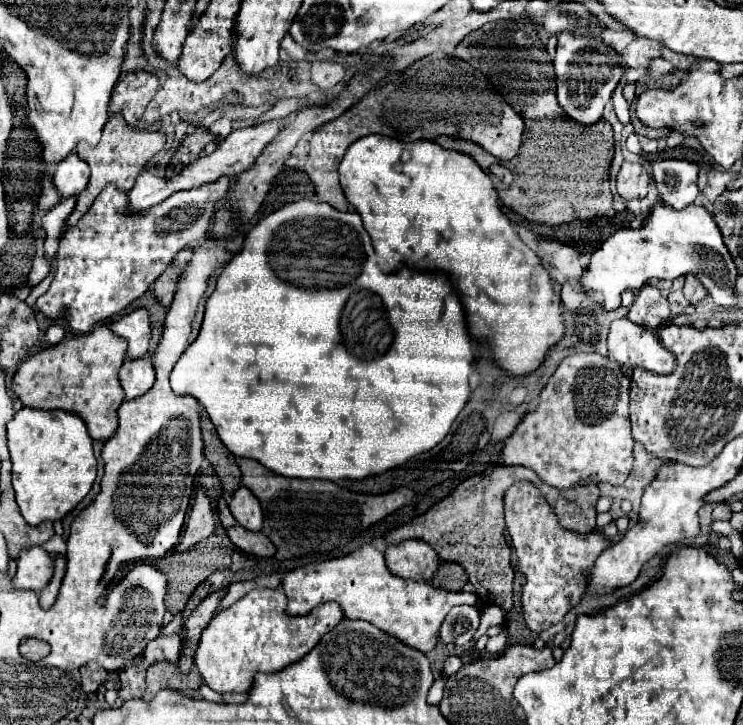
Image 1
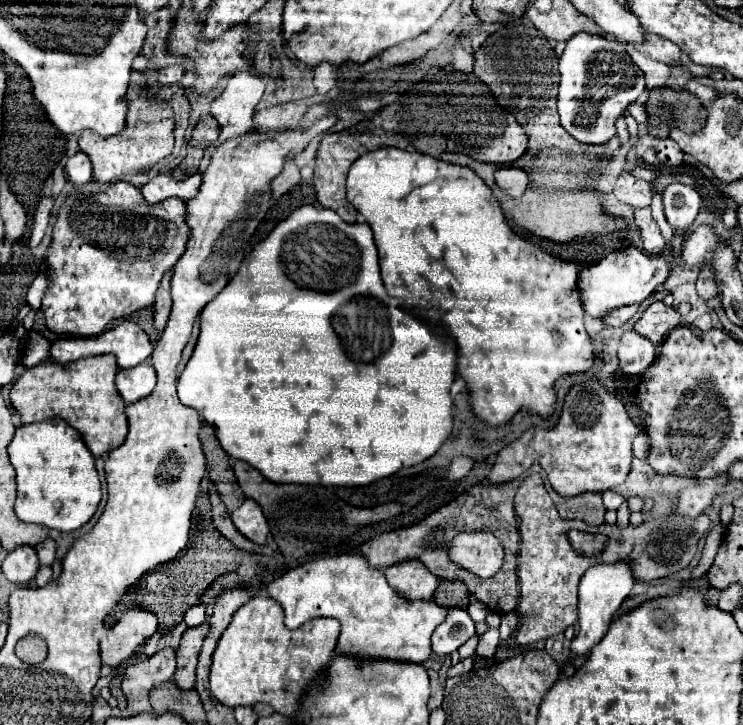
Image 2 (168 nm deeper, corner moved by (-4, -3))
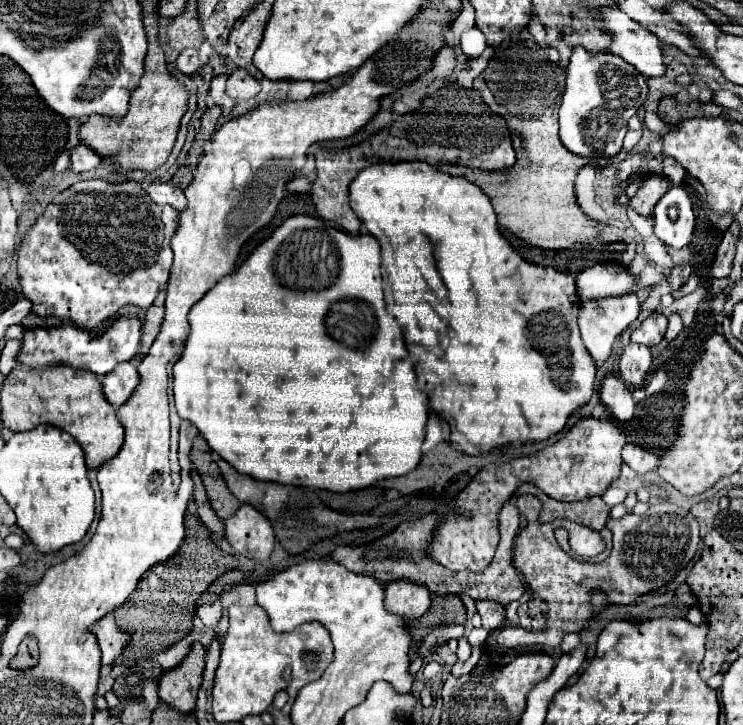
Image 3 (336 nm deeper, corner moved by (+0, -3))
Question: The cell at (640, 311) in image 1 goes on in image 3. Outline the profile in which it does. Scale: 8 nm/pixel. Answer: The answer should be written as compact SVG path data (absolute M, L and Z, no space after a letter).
M660 312L650 314L636 330L632 330L632 342L644 344L644 346L656 346L664 334L666 334L666 316Z

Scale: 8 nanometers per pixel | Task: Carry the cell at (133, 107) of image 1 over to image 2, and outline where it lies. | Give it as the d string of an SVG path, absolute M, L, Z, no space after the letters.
M168 66L164 70L158 70L156 78L162 84L174 84L174 82L180 82L180 78L182 78L184 72L186 72L186 68L182 68L182 66Z

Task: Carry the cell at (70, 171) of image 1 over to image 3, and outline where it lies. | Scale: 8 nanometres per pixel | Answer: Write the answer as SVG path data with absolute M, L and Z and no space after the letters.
M80 144L70 152L70 160L72 160L74 172L86 172L86 170L92 170L98 166L100 156L94 154L86 144Z

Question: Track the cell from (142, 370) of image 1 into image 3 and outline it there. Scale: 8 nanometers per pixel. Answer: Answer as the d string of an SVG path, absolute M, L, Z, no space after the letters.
M132 360L120 364L116 370L112 370L102 378L104 396L114 408L122 406L132 396L138 384L140 384L140 374L138 374L136 362Z

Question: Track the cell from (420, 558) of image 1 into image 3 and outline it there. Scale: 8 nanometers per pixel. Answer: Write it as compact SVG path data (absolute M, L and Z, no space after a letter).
M392 580L384 586L386 608L392 614L400 614L406 620L420 618L430 608L430 592L424 584L410 580Z

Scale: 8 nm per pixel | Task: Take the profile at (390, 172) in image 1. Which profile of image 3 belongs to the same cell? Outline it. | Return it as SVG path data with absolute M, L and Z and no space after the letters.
M418 160L416 162L376 162L364 168L350 184L350 206L356 212L356 216L364 222L368 232L380 242L386 310L396 318L396 322L404 330L406 346L410 354L414 356L420 380L424 382L426 392L430 396L430 408L440 412L440 416L444 416L450 422L450 428L452 428L450 442L456 446L456 450L476 456L492 448L498 448L502 444L514 444L514 442L524 444L530 440L546 440L548 436L560 432L566 426L568 416L578 406L588 402L594 390L594 380L596 380L596 364L590 352L584 348L580 330L578 330L580 298L576 294L574 276L568 272L558 272L554 268L544 268L544 266L526 262L502 236L496 222L496 212L490 204L490 198L482 192L482 188L460 176L444 174L426 162L418 162Z

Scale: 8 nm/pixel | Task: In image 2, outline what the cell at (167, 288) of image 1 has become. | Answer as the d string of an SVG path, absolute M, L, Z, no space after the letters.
M162 284L158 288L156 302L154 302L154 326L156 326L158 332L162 332L166 328L166 322L168 322L168 316L170 316L170 308L172 308L170 290L168 290L168 284Z

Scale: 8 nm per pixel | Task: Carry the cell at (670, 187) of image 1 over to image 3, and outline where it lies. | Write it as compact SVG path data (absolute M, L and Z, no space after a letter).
M672 186L654 208L654 234L668 246L690 244L694 232L694 206L688 192Z

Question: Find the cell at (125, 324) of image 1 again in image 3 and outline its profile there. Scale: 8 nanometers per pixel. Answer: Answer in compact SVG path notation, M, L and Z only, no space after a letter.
M120 316L106 332L94 334L80 330L74 324L60 324L52 328L36 328L24 332L24 348L20 352L20 364L28 368L42 368L50 364L68 364L72 368L86 368L98 376L112 372L118 364L132 360L138 354L142 336L142 322L136 316Z

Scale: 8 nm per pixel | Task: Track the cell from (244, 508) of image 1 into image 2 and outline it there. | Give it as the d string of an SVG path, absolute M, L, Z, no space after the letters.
M244 500L244 504L236 512L232 512L232 522L238 532L254 544L266 544L266 538L270 534L268 522L254 500Z

